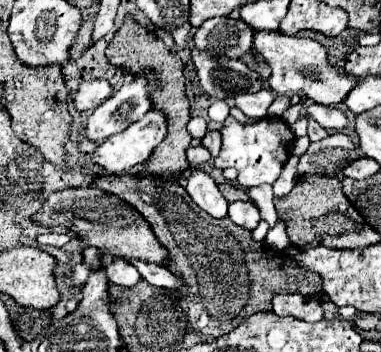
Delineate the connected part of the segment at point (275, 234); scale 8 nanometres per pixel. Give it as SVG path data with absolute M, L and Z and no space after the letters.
M278 219L276 225L268 231L266 235L266 243L278 251L284 251L288 255L292 253L300 253L298 247L292 247L292 243L288 241L288 233L286 233L286 225L284 225L284 219Z

